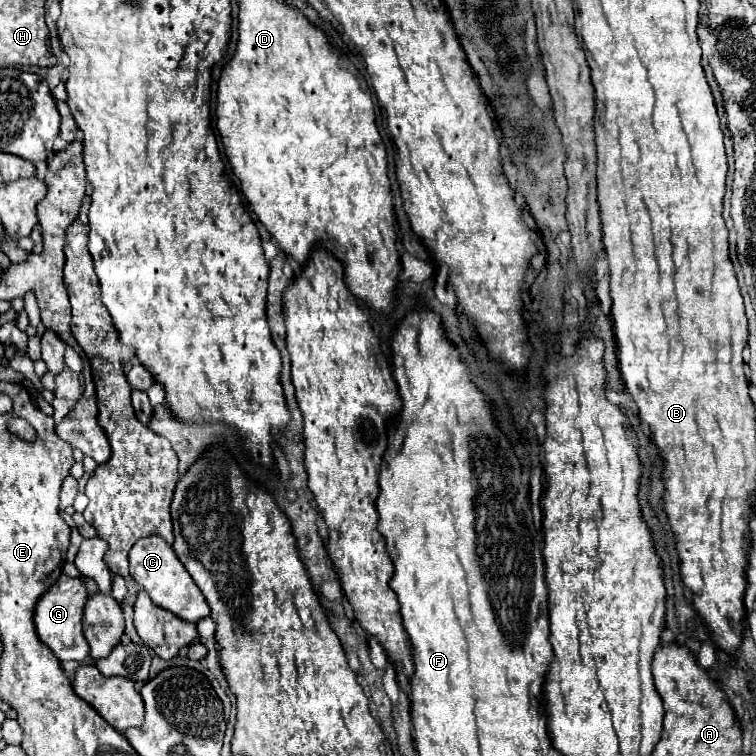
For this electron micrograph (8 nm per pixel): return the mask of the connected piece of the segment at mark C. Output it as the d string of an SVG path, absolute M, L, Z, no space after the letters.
M148 536L138 540L130 550L130 576L140 584L140 588L152 598L154 604L158 604L164 610L170 610L178 618L186 622L198 622L206 616L210 616L210 606L204 598L204 594L198 590L190 574L186 574L186 568L174 554L172 546L166 544L160 536Z

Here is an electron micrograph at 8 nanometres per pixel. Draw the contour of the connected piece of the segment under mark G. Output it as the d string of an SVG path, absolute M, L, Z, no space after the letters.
M62 574L54 586L38 600L36 606L36 632L40 640L56 654L58 660L78 660L84 662L88 656L88 642L82 634L82 614L84 614L84 604L88 600L86 586L82 578L70 578Z

